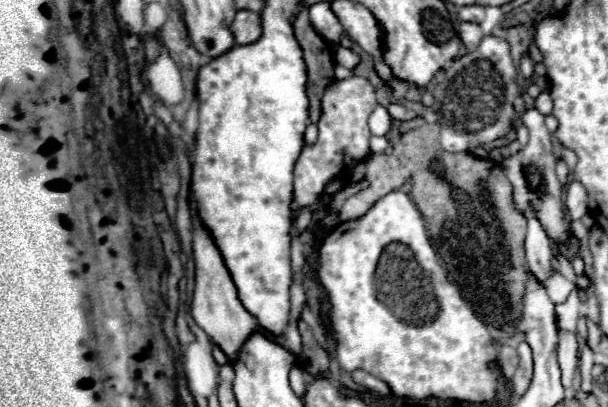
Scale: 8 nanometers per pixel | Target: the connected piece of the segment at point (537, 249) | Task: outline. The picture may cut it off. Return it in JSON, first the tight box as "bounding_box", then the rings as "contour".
{"bounding_box":[524,210,554,284],"contour":[[[526,210],[526,218],[528,218],[528,234],[526,234],[526,242],[524,242],[524,250],[526,250],[526,264],[528,264],[528,272],[540,282],[544,284],[552,274],[554,268],[550,264],[554,250],[550,246],[548,236],[544,234],[540,222],[536,222],[532,210]]]}

